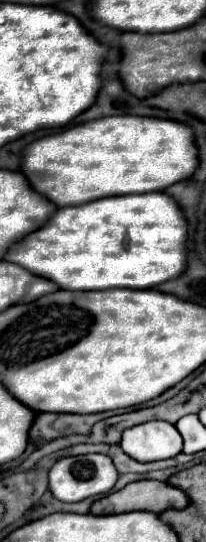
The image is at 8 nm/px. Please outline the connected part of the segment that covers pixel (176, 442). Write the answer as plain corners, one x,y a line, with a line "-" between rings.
148,421
126,429
120,447
132,459
148,463
176,457
182,451
182,437
172,423

